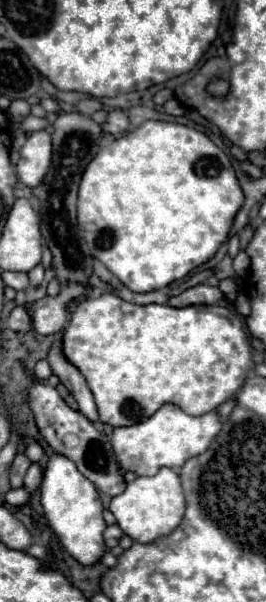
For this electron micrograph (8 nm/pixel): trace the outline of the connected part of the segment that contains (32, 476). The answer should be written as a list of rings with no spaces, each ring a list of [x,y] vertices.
[[[33,463],[25,475],[25,487],[33,493],[41,485],[41,479],[43,479],[43,467],[39,463]]]

